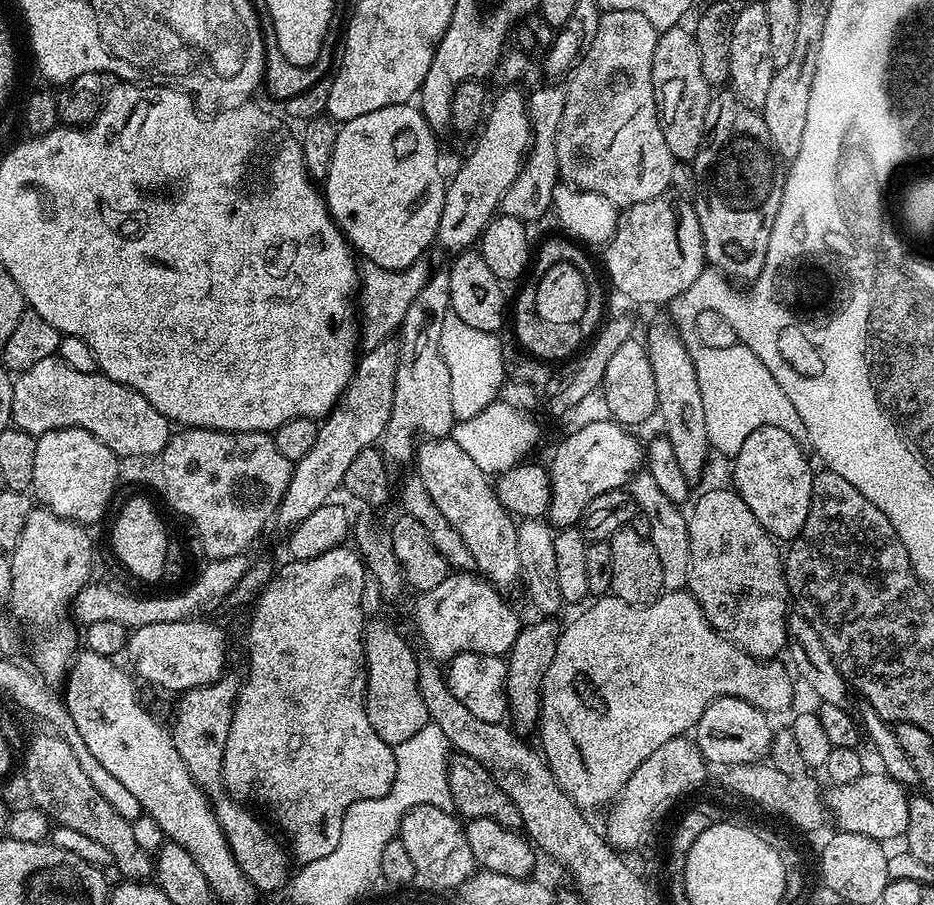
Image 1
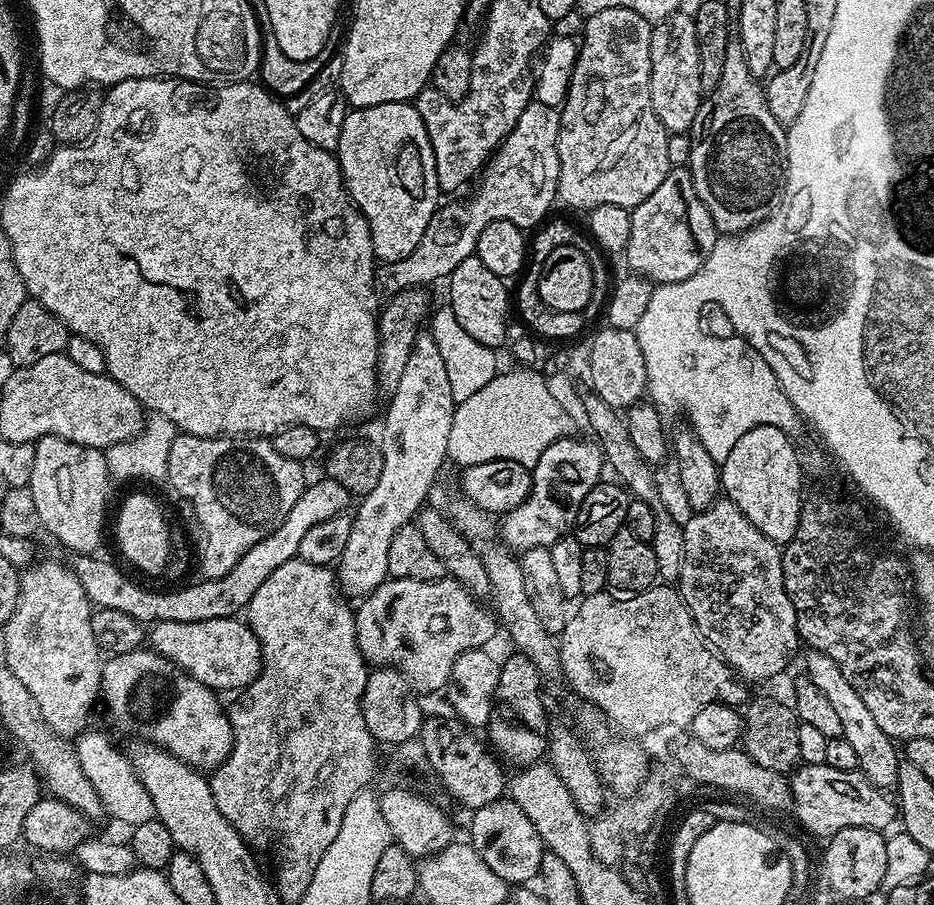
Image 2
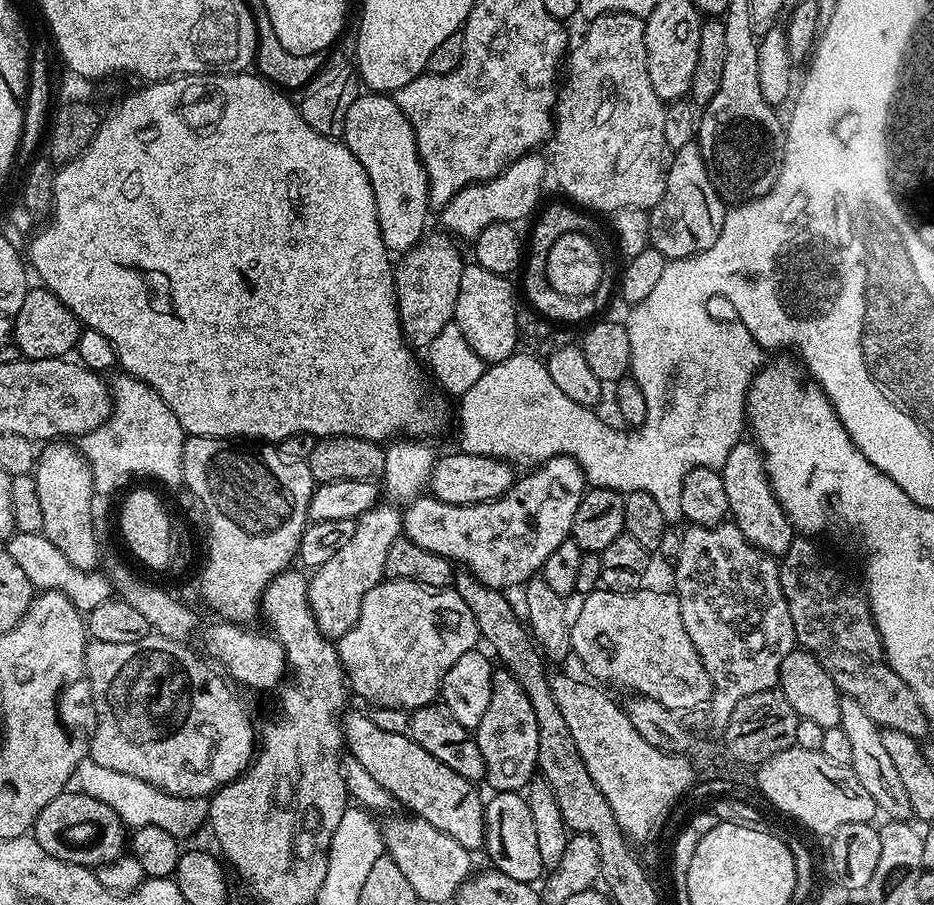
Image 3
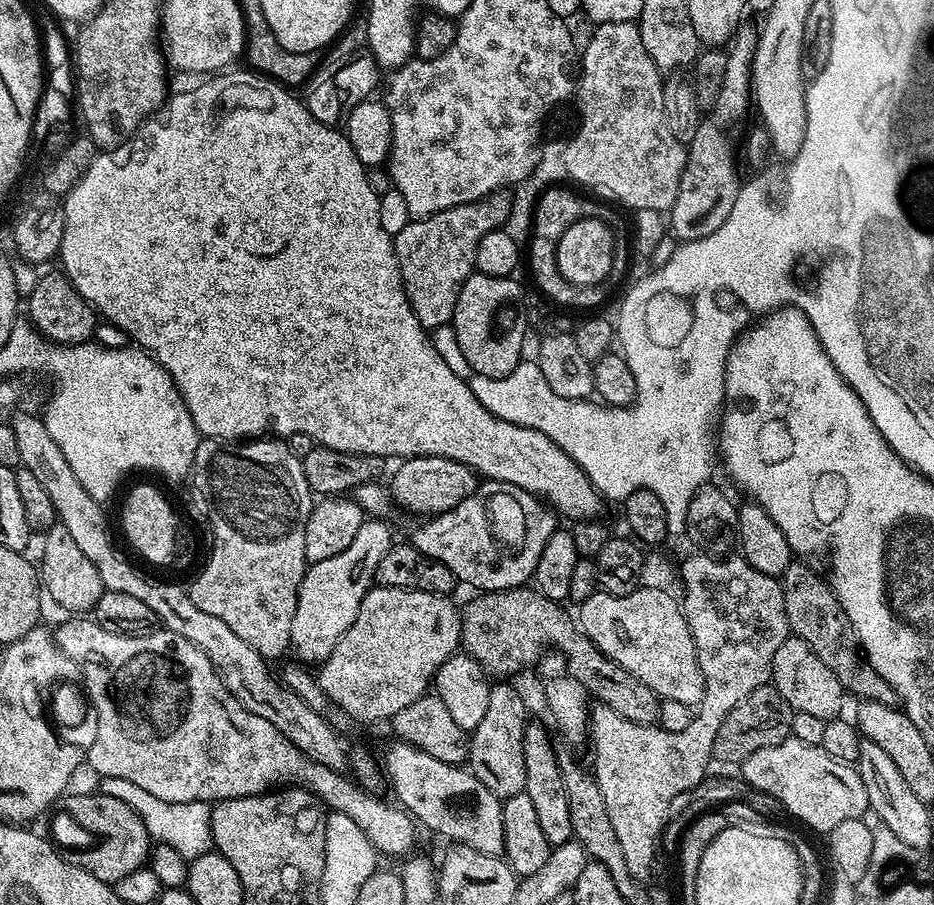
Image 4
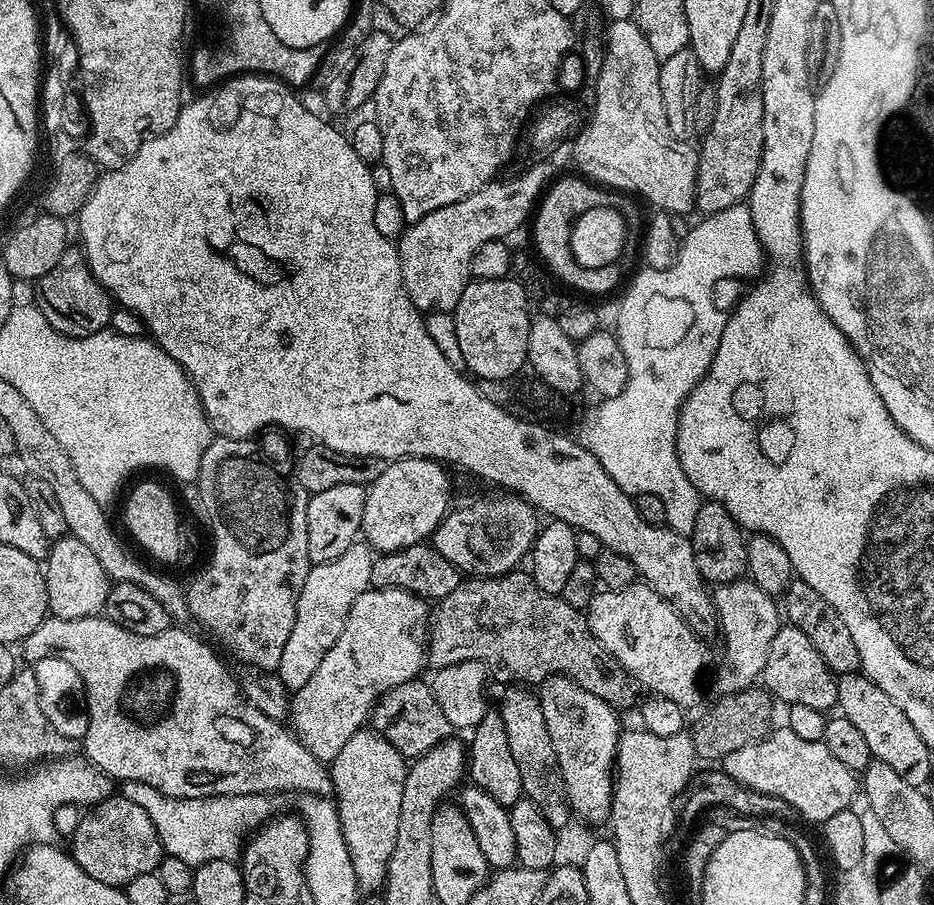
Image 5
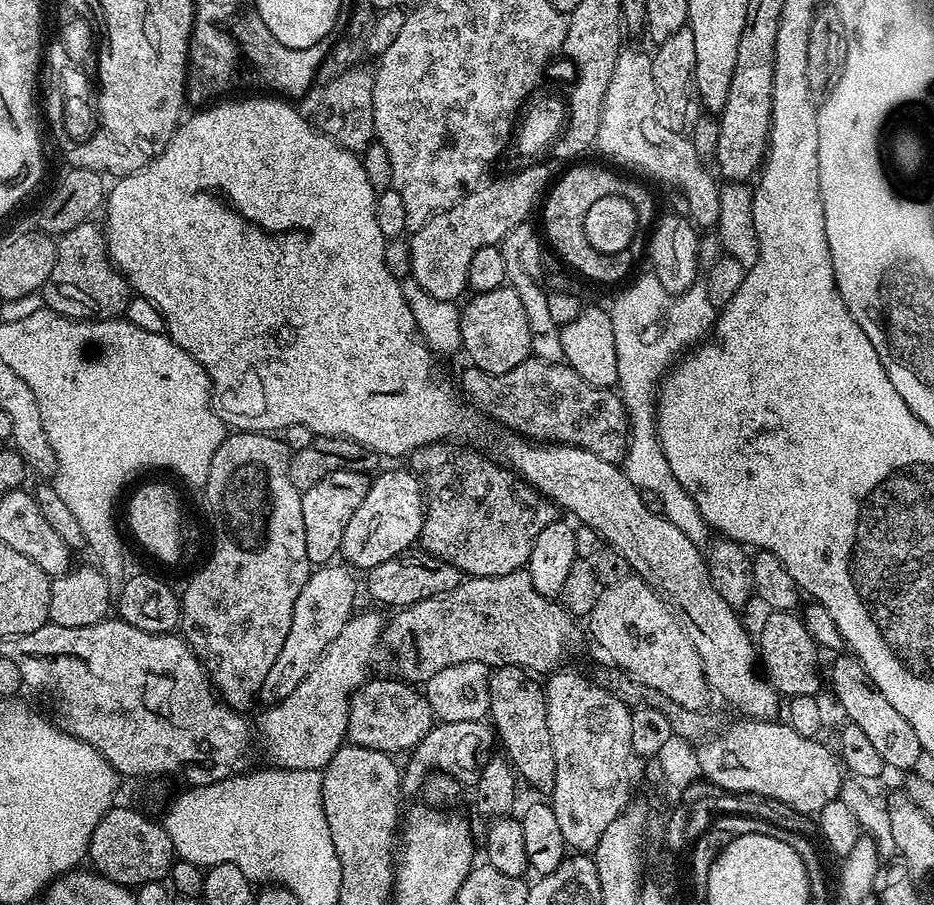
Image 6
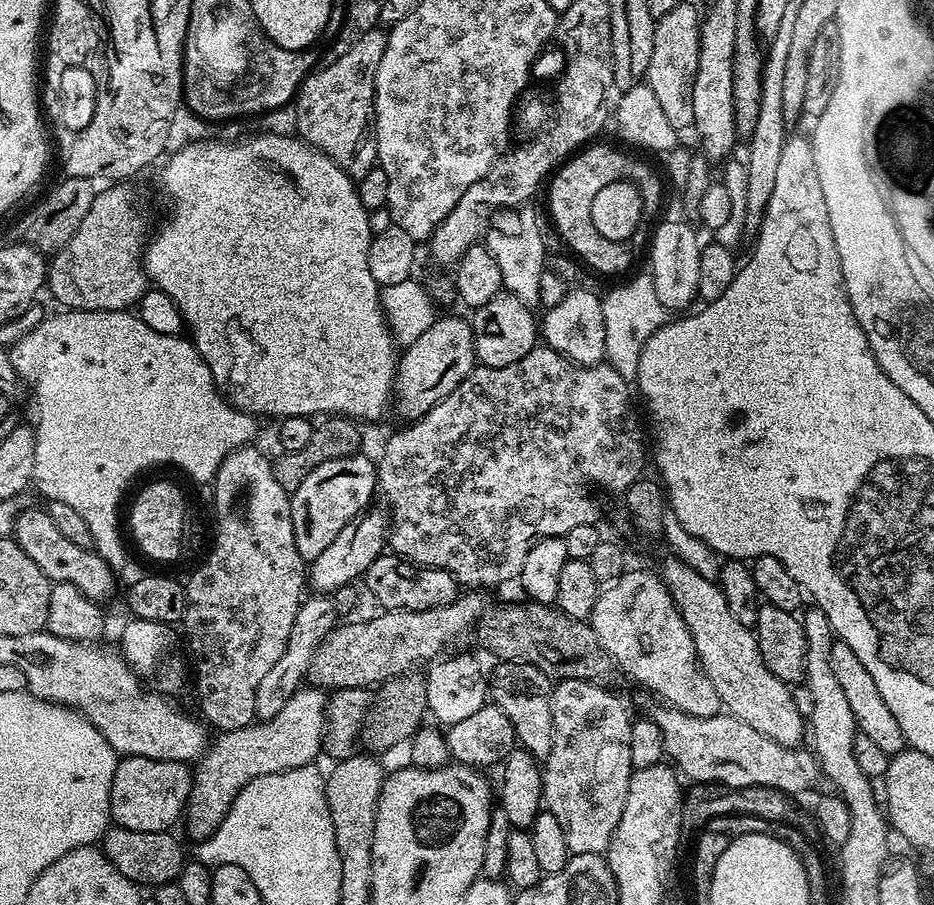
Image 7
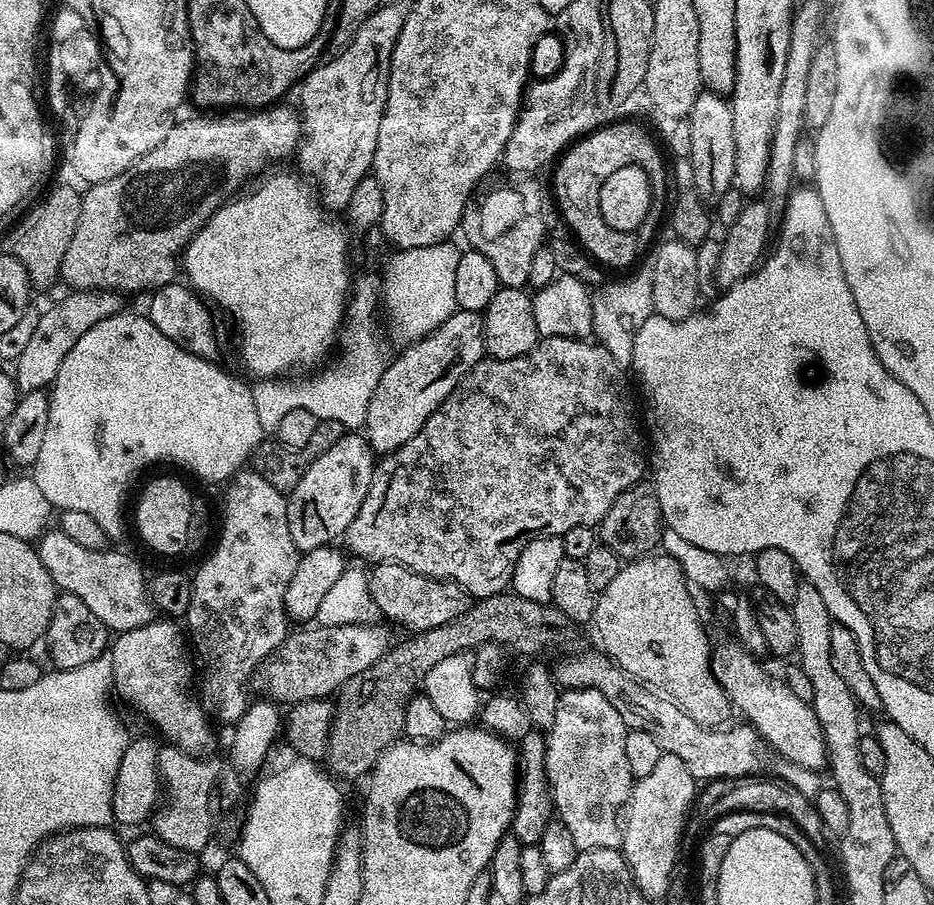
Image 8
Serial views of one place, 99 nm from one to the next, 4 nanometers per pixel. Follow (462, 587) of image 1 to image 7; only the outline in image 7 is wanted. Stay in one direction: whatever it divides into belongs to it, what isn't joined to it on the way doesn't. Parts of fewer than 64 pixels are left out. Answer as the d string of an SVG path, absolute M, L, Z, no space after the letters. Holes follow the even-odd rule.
M302 686L290 702L274 714L274 718L242 726L242 730L221 732L211 741L192 773L192 792L189 794L186 820L193 841L205 840L230 810L237 794L254 778L278 774L313 763L322 752L326 735L328 696L315 686Z

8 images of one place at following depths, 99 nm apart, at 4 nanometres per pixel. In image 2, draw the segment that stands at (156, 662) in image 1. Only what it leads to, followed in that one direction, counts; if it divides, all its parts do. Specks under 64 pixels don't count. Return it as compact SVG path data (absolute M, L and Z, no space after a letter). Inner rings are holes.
M227 616L226 618L210 618L210 622L162 622L155 621L150 628L151 651L166 657L168 661L188 672L206 688L228 692L231 688L243 690L260 677L260 643L243 619Z

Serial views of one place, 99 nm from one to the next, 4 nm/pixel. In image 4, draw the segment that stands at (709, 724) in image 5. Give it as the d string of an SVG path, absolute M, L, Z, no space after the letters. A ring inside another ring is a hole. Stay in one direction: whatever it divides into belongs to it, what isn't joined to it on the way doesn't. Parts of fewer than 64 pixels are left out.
M765 686L754 690L754 694L746 694L730 714L726 714L726 722L722 722L722 730L718 730L718 738L712 744L712 755L717 761L725 760L733 766L739 765L754 750L766 750L766 746L778 746L789 739L792 734L792 708L778 694L778 690Z

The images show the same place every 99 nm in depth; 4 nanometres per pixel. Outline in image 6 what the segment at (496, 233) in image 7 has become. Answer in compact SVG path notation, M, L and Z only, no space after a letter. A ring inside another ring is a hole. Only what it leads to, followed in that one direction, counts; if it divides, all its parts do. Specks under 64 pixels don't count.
M525 222L514 226L510 234L500 241L498 247L502 250L502 258L506 262L507 287L512 288L522 298L522 307L526 310L526 322L530 322L530 346L532 356L542 362L559 364L563 361L562 340L560 329L549 315L547 296L549 289L544 288L544 252L542 236L539 231L531 228L531 223Z

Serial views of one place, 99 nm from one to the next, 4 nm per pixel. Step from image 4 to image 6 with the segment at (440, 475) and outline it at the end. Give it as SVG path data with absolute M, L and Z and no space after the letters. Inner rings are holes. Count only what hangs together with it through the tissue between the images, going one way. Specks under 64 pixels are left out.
M396 468L393 472L381 471L375 477L377 480L369 483L366 498L362 498L342 534L340 556L345 565L356 570L382 566L382 562L390 562L390 558L405 555L419 541L424 525L426 492L421 477L404 468Z

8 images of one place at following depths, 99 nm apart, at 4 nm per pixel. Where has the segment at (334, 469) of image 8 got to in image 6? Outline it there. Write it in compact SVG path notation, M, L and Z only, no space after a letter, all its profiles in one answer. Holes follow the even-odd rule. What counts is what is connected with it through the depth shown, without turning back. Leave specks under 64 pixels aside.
M340 470L322 478L322 482L314 482L310 490L302 493L302 522L306 525L306 558L314 566L323 566L335 561L340 556L342 534L350 517L362 498L366 498L370 480L363 472Z

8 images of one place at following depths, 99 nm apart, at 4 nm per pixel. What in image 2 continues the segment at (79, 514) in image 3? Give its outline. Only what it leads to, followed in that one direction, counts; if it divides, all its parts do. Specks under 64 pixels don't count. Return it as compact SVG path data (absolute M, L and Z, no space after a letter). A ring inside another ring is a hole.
M44 436L35 445L34 471L27 488L34 494L41 529L65 544L72 554L95 553L104 536L104 511L108 508L107 455L101 449L57 436Z

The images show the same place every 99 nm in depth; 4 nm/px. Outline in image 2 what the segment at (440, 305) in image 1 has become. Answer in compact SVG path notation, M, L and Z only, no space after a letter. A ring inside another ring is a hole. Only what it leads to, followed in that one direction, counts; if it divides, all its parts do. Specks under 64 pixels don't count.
M421 331L416 340L414 350L410 350L410 358L402 369L402 379L391 392L388 413L384 416L384 429L380 432L378 443L382 454L382 475L374 486L355 505L350 539L346 542L346 550L342 550L342 558L338 561L338 588L345 597L363 598L373 592L383 580L389 579L386 561L390 555L390 538L398 534L402 526L413 523L420 509L425 507L428 495L436 484L436 475L440 467L448 460L450 446L450 422L454 422L457 401L450 394L450 377L446 375L446 366L442 362L442 353L434 342L431 331Z

